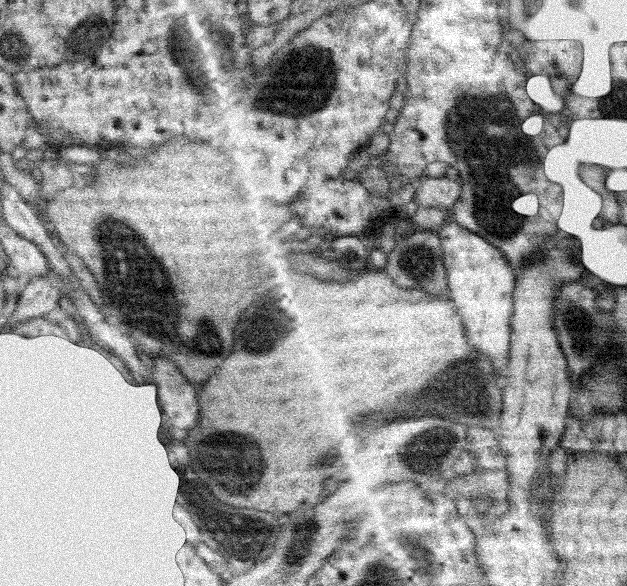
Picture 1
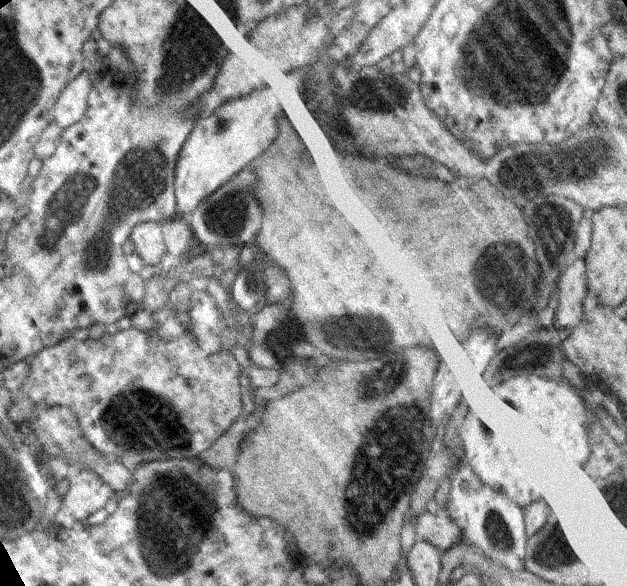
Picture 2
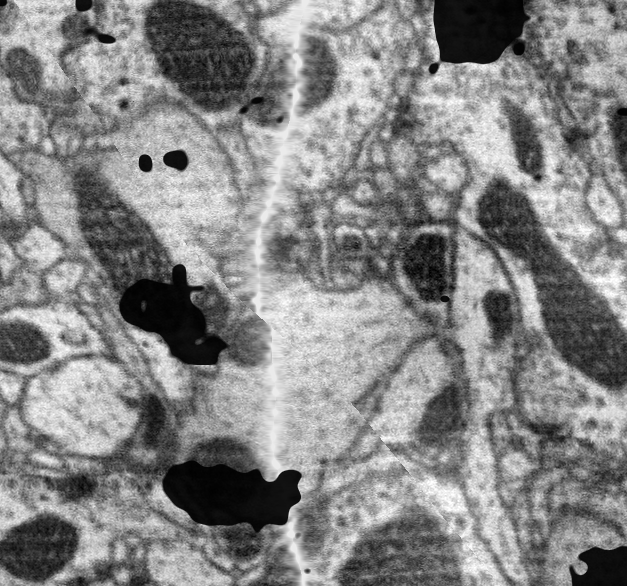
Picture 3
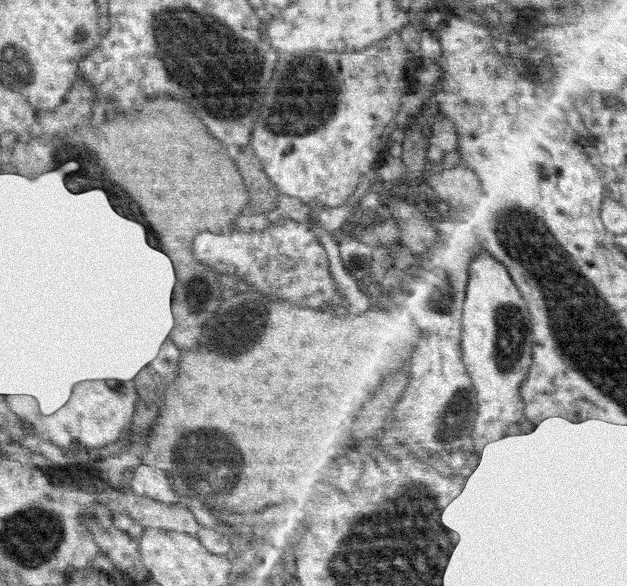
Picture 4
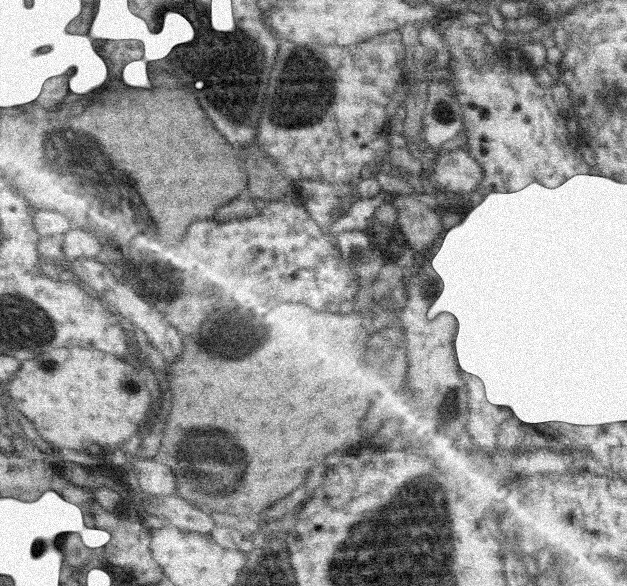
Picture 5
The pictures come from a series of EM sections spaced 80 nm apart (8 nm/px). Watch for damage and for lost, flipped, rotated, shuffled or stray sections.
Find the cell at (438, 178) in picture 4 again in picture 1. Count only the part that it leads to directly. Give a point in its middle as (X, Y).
(443, 192)

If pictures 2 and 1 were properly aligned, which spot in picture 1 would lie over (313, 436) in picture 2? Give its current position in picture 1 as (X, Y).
(200, 229)

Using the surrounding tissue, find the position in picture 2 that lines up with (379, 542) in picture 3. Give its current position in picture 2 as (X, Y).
(494, 100)

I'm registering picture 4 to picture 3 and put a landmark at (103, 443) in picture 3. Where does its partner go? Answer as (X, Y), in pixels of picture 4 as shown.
(93, 433)

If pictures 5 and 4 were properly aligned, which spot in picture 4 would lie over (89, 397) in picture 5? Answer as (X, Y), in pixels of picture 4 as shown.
(80, 398)

